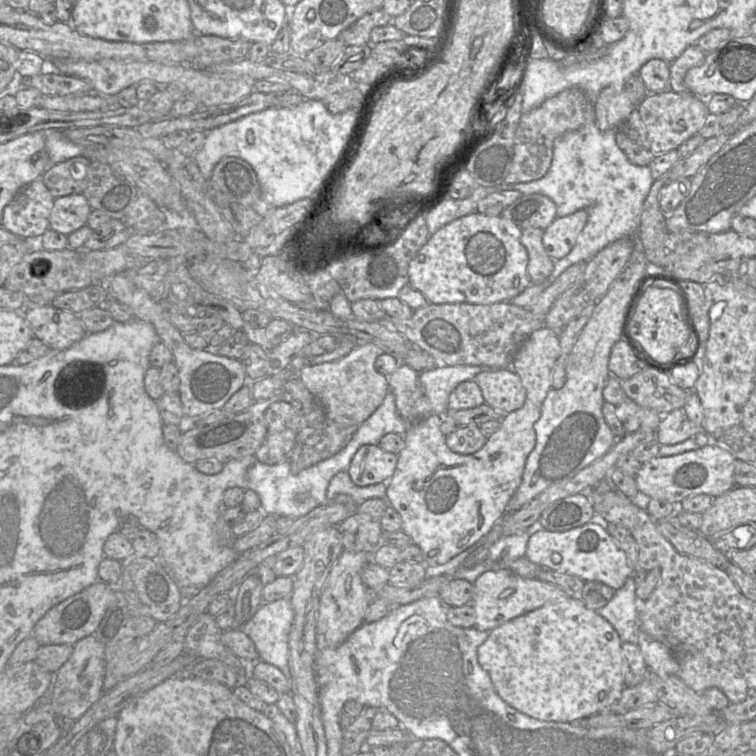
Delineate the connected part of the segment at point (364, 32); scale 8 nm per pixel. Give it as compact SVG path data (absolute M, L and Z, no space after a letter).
M381 8L371 11L344 29L338 38L345 46L364 45L370 42L373 28L392 24L392 17Z

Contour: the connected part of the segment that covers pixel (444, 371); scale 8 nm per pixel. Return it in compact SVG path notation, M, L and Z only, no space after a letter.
M439 364L437 367L434 369L424 371L419 373L419 380L420 383L424 389L424 392L426 396L428 397L431 406L432 406L432 414L436 415L445 415L447 410L448 410L448 399L451 394L451 392L457 387L462 382L473 380L474 377L485 370L495 370L495 369L486 369L485 367L482 366L477 366L477 365L456 365L456 366L447 366L443 364Z

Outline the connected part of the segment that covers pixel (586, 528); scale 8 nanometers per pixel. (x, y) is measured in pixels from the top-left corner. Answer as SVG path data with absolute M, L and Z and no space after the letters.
M599 521L562 532L535 528L530 535L525 557L542 569L574 575L584 581L599 581L614 590L620 589L635 571L635 565L629 565L625 552Z

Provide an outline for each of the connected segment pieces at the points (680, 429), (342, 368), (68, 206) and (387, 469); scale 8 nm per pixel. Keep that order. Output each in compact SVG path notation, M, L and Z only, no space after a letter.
M676 409L661 417L655 439L660 445L674 445L691 437L694 429L684 410Z
M371 342L358 343L349 354L339 360L315 365L304 365L299 371L299 378L321 404L328 418L342 425L359 426L381 405L389 391L387 377L377 372L374 367L377 357L384 353L388 353L388 348L383 345Z
M82 194L57 198L49 217L50 229L68 236L87 225L91 211L88 201Z
M377 444L363 445L353 456L347 472L352 482L359 487L387 483L395 472L397 460L398 455L383 450Z

